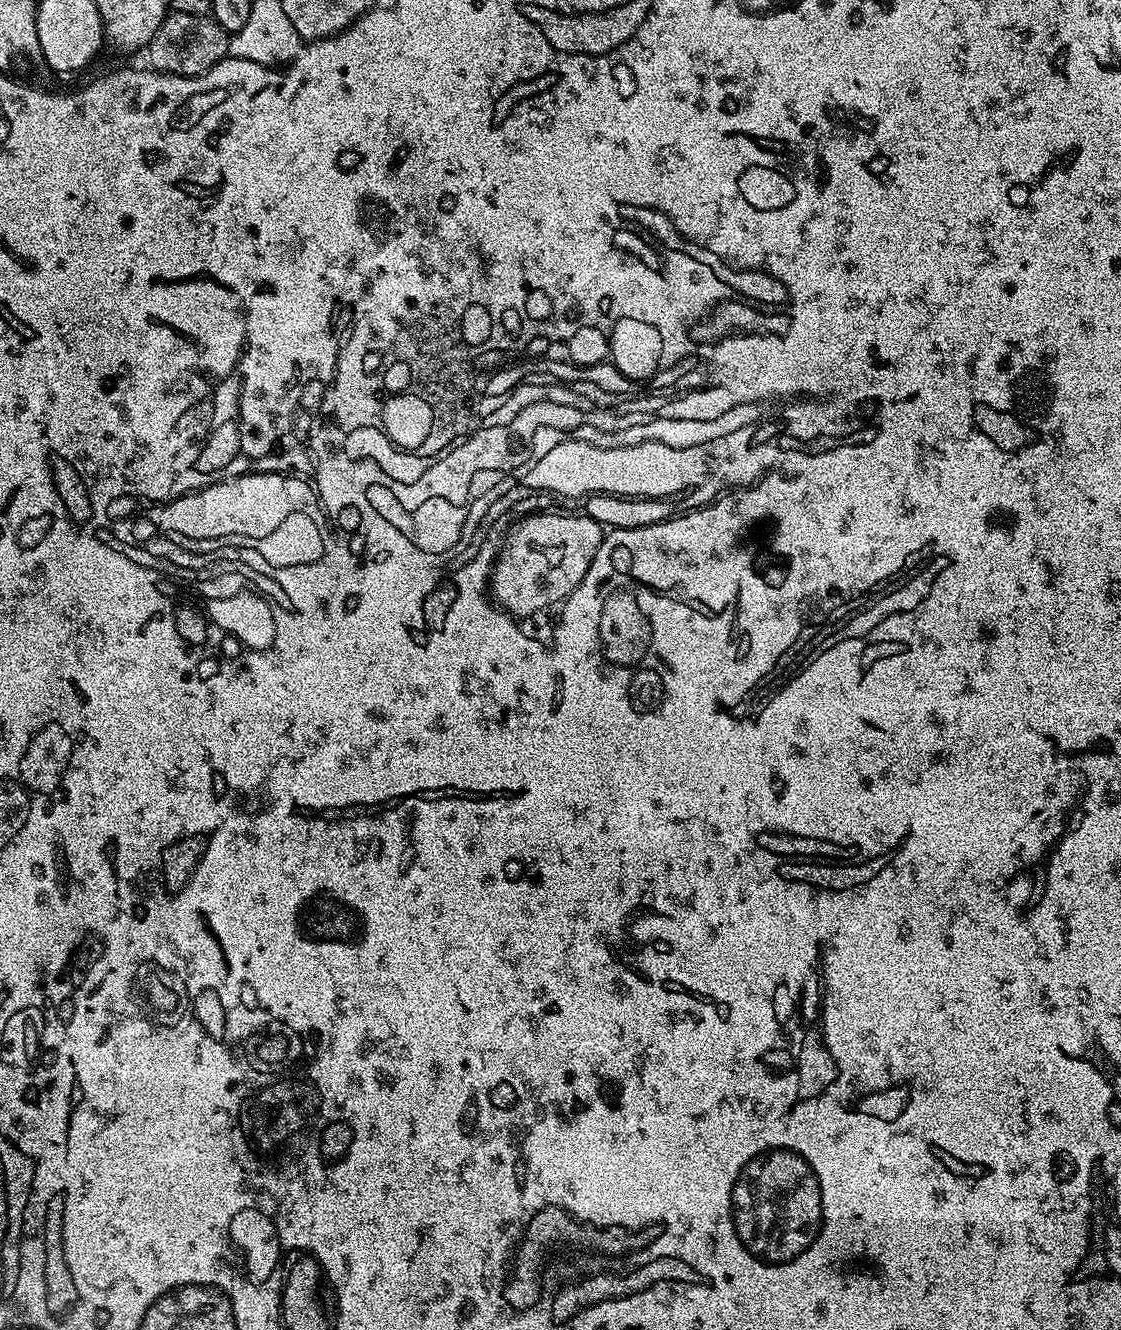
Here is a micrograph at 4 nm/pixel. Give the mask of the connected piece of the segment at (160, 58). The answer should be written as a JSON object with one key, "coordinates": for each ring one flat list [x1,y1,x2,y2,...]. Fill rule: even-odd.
{"coordinates":[[173,11,165,16,158,34,148,44,146,55,153,69,171,76,200,76,229,55,230,36,211,15,184,14]]}

